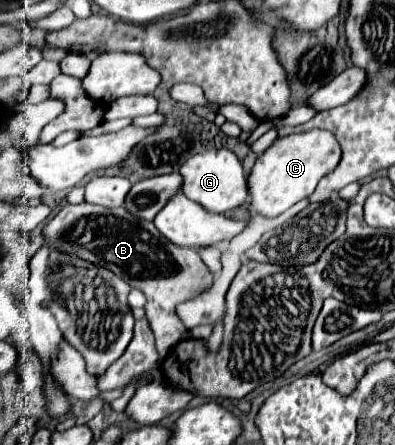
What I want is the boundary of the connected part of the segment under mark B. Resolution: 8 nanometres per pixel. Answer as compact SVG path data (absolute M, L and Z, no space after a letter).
M87 202L75 206L67 204L53 218L49 218L47 226L43 228L43 238L51 250L75 254L87 262L103 266L123 278L131 288L145 294L145 312L161 358L165 358L187 332L185 324L175 314L175 306L195 298L213 284L213 274L193 248L175 246L163 238L163 234L159 234L153 222L135 218L125 208L103 208Z

